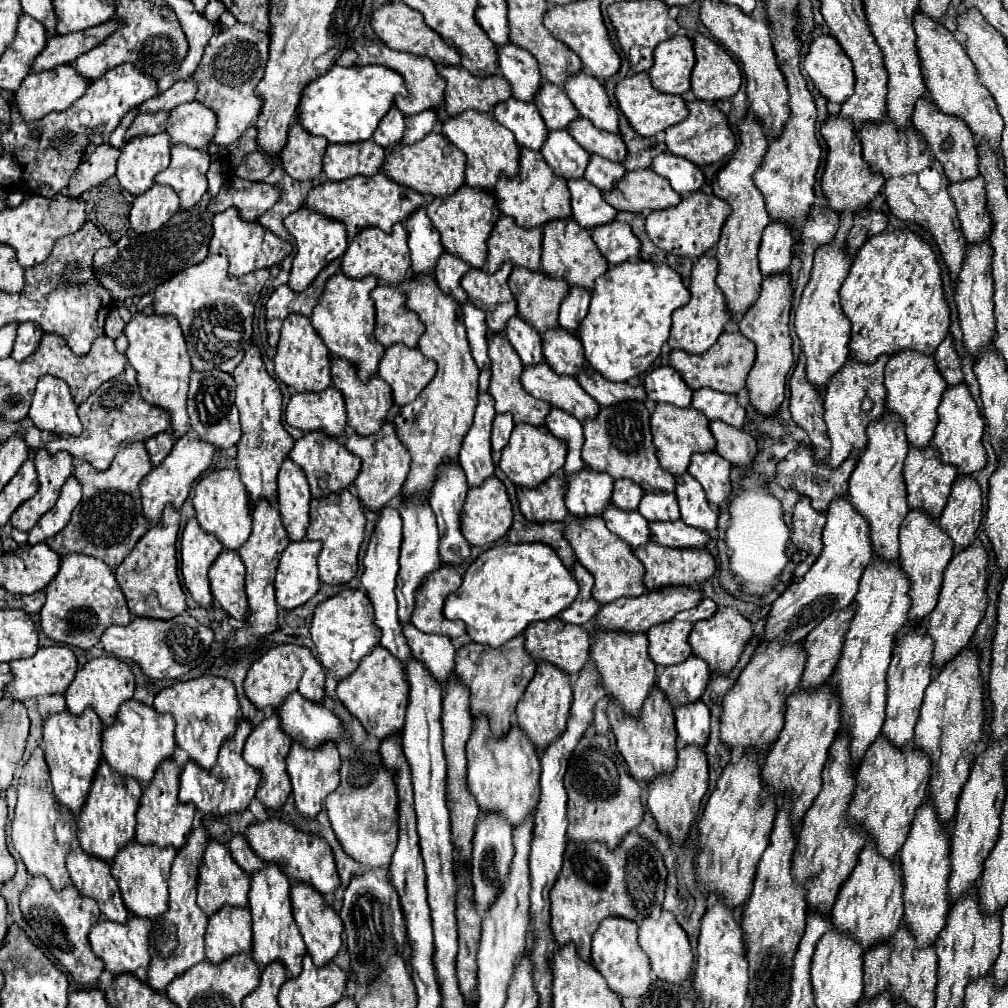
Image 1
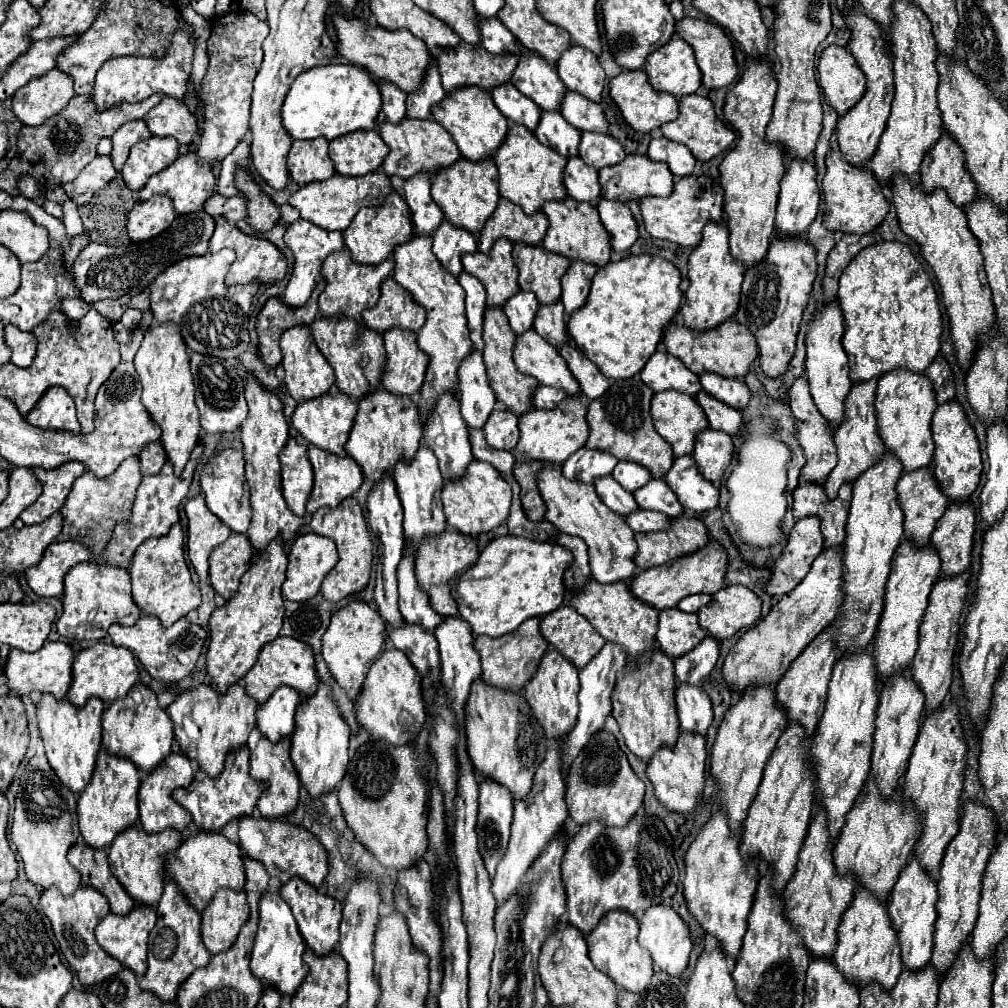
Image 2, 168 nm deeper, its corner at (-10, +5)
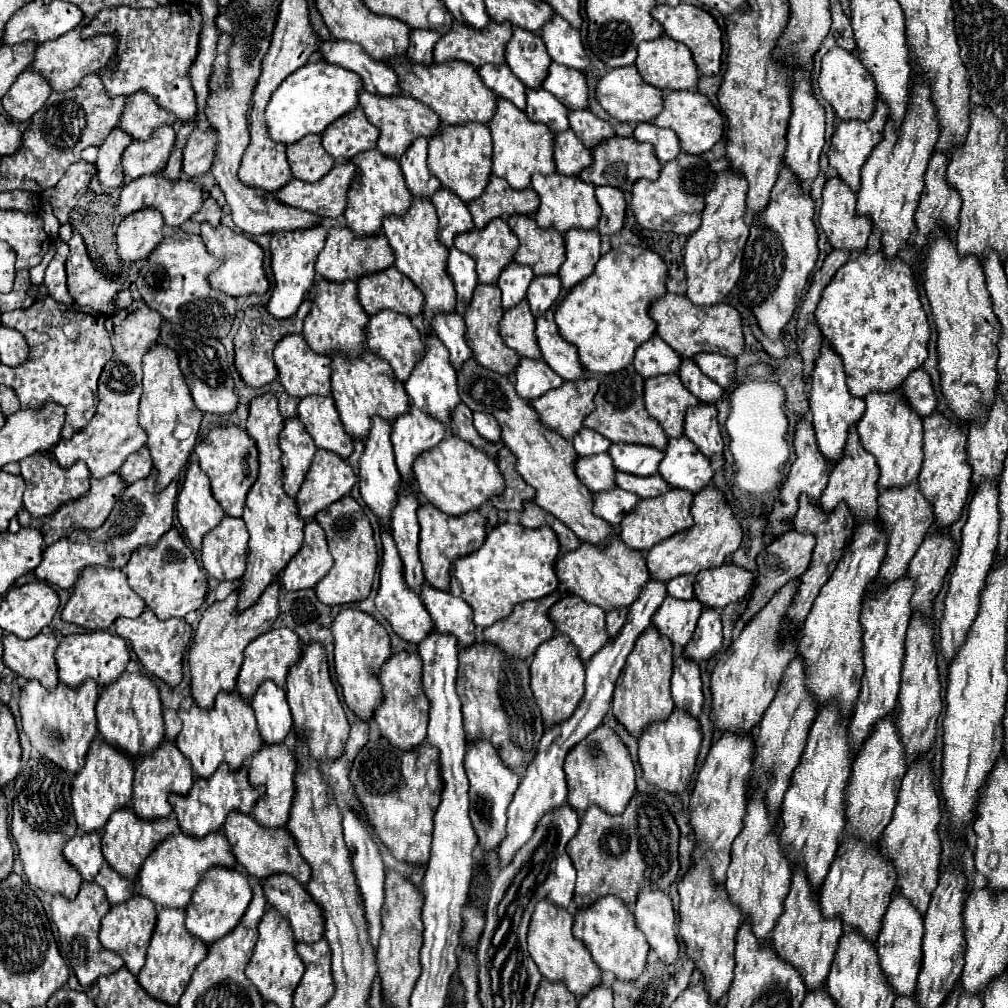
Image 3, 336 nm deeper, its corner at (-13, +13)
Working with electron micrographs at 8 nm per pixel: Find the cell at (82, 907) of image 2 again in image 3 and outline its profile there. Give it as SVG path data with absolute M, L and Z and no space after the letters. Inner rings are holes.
M83 882L77 898L73 898L73 900L63 898L61 894L53 896L51 916L59 930L59 950L61 950L63 960L67 962L67 966L75 970L81 986L89 986L99 976L111 974L111 972L123 968L123 964L125 964L123 958L119 958L119 954L103 948L99 942L99 924L101 924L101 918L109 912L109 908L111 908L111 904L107 902L103 888L95 886L95 882Z

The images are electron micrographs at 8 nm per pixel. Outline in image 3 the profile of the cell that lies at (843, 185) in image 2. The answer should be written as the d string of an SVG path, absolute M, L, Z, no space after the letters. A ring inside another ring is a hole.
M829 178L823 188L819 224L833 248L863 250L871 234L871 218L855 214L857 194L839 178Z

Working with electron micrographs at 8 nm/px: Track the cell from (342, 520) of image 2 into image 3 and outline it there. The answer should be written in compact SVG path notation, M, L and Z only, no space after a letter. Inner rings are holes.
M345 496L315 516L315 520L321 524L321 528L327 534L327 544L333 554L333 568L329 574L315 586L317 598L323 604L335 606L335 604L349 604L359 602L369 596L371 584L377 570L377 548L373 540L373 530L369 524L369 518L365 516L363 508L357 504L353 496Z

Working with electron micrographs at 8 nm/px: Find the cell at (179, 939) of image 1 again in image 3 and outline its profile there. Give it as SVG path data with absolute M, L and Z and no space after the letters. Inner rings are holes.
M159 910L157 926L147 950L147 962L141 968L137 980L147 990L147 994L151 994L151 998L157 998L169 1006L177 1006L181 994L189 984L193 970L205 956L207 944L199 942L199 938L195 938L185 928L185 910Z

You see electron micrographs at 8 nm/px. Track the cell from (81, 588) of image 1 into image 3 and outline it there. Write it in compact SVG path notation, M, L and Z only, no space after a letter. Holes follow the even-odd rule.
M89 566L81 570L77 584L69 596L69 602L61 610L61 618L65 622L89 628L89 630L105 630L113 624L115 618L135 618L145 610L145 602L129 588L127 576L119 568L105 568L105 566Z

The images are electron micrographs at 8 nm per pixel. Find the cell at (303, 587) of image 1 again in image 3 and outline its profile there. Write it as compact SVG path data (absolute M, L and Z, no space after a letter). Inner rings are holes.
M309 522L305 526L303 546L281 572L281 582L287 590L315 588L327 570L331 570L331 552L327 550L327 538L319 522Z

